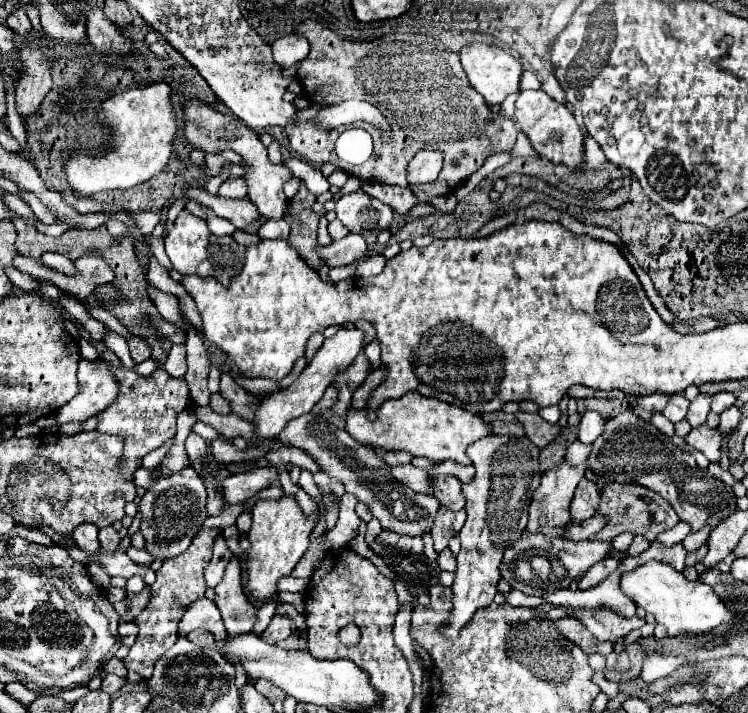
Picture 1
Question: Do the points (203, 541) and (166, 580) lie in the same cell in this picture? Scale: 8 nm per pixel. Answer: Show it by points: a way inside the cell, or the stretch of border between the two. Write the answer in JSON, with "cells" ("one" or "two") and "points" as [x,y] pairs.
{"cells":"one","points":[[188,566]]}

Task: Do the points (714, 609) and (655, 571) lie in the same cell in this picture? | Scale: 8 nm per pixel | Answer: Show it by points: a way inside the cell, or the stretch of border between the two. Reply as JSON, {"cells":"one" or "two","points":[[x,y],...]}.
{"cells":"one","points":[[668,594]]}

